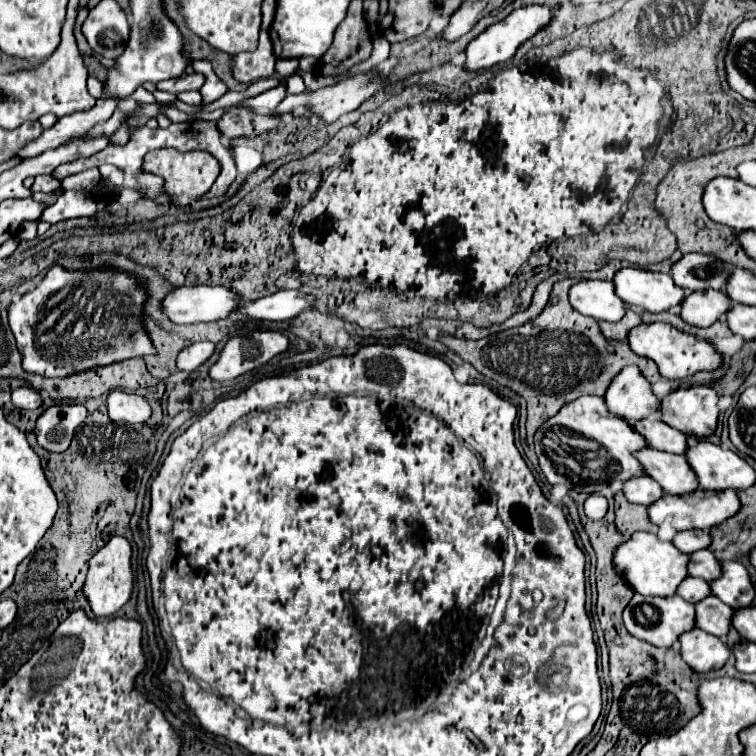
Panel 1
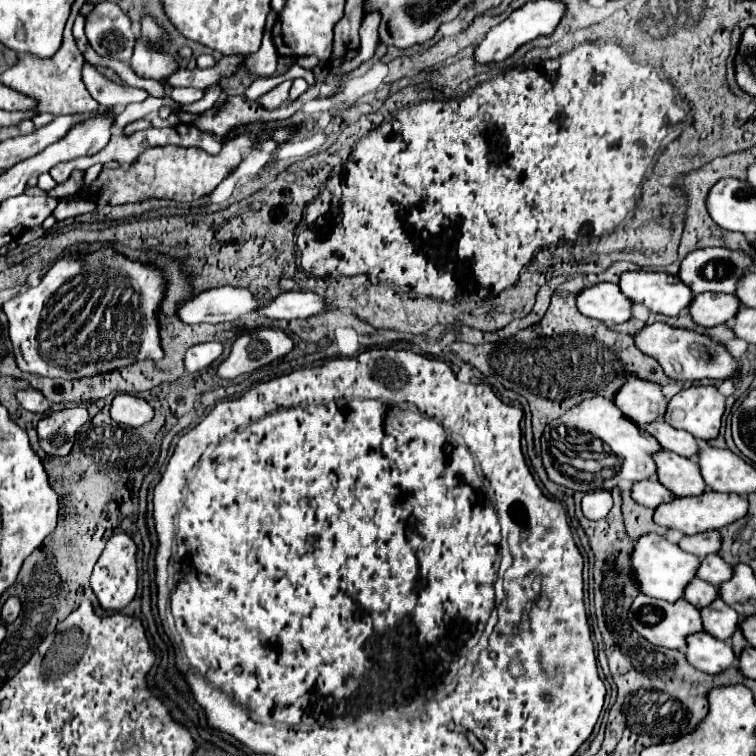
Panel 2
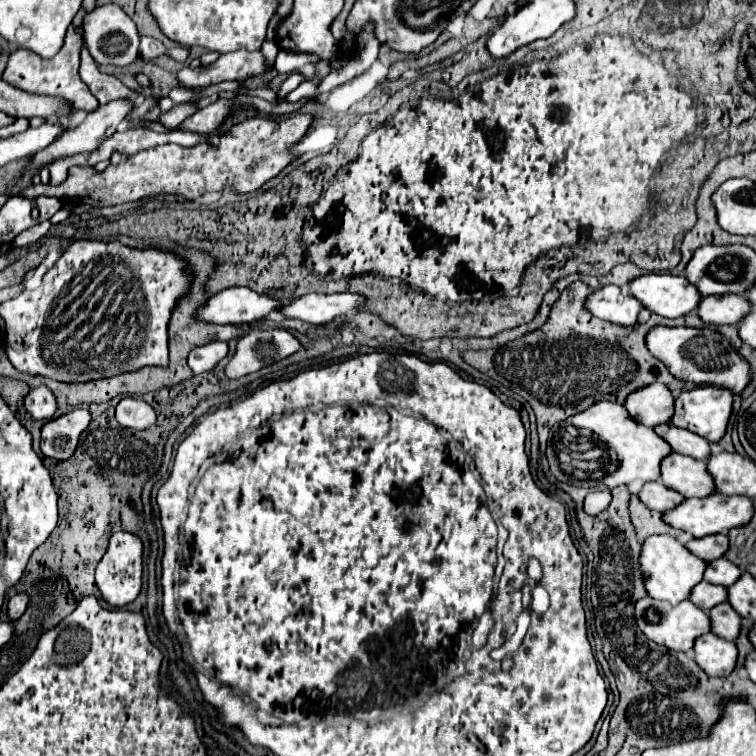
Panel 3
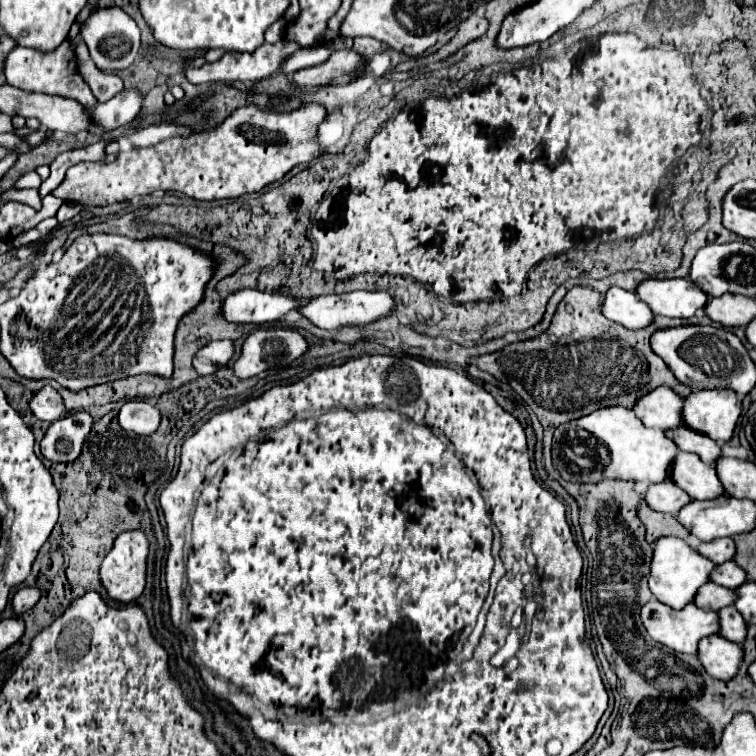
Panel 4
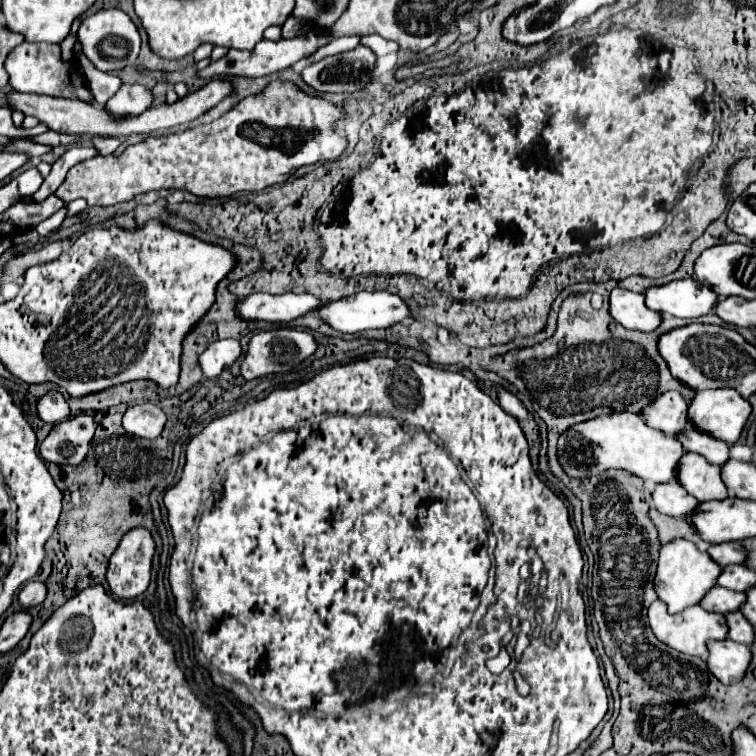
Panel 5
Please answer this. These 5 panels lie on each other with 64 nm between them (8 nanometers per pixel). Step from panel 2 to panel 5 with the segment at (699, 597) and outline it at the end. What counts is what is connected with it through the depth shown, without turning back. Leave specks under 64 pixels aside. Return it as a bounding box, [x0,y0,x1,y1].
[700,586,744,614]

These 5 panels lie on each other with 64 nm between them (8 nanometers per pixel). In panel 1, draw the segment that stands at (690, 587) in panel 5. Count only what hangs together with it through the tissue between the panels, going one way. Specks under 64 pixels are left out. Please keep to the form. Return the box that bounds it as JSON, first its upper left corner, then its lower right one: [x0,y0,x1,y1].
[612,532,688,596]

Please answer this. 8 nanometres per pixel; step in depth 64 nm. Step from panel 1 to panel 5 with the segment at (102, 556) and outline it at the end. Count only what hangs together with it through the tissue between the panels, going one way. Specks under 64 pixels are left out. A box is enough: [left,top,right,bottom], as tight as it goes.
[106,528,154,600]

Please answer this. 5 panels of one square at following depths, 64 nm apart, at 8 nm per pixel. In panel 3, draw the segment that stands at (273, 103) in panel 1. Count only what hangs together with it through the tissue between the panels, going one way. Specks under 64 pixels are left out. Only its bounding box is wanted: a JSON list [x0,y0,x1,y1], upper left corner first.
[276,74,306,102]

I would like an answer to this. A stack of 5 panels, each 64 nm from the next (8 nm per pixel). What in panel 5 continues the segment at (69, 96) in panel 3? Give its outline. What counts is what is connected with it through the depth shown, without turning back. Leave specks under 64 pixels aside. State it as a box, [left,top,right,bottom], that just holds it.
[6,44,92,102]

